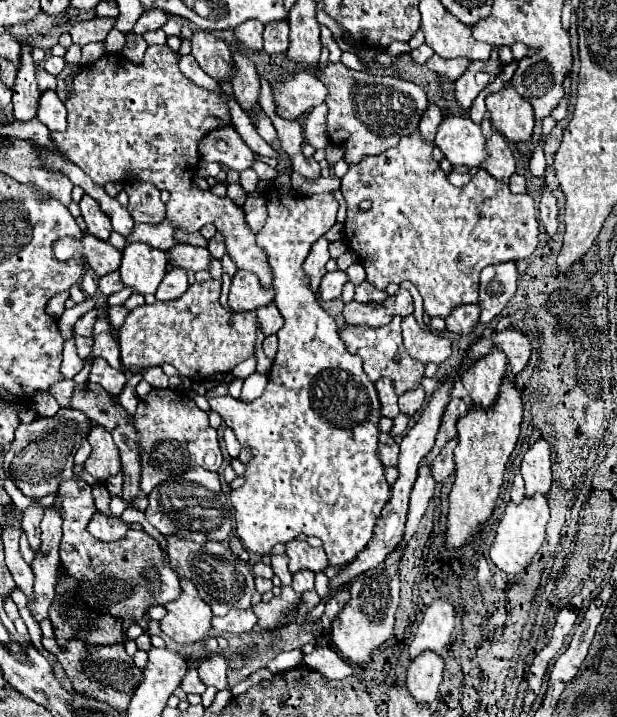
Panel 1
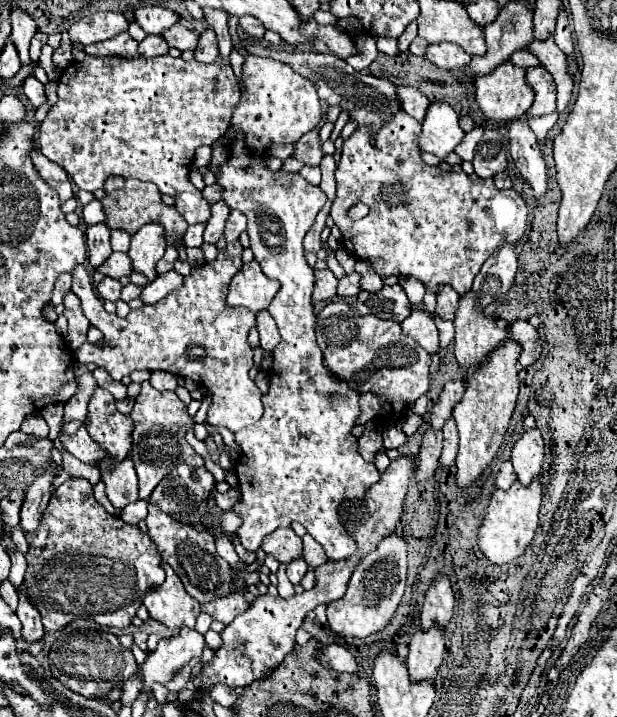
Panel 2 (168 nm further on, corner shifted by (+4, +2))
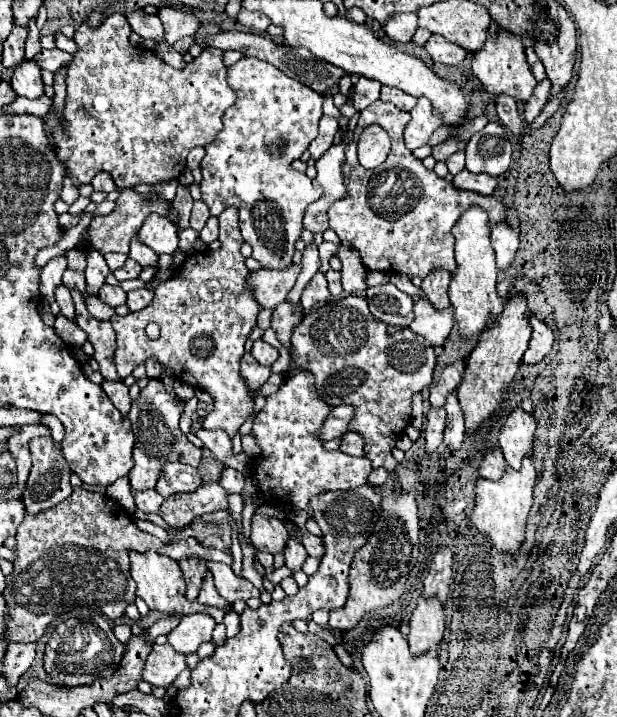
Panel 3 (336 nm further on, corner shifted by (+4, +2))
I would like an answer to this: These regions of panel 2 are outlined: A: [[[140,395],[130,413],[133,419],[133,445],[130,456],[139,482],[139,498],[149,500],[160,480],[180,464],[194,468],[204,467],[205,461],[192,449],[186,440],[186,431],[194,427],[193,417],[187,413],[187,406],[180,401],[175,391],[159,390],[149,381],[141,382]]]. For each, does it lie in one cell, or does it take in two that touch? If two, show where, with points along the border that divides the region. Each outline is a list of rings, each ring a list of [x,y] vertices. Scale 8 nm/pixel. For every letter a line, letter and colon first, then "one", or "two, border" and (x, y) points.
A: one

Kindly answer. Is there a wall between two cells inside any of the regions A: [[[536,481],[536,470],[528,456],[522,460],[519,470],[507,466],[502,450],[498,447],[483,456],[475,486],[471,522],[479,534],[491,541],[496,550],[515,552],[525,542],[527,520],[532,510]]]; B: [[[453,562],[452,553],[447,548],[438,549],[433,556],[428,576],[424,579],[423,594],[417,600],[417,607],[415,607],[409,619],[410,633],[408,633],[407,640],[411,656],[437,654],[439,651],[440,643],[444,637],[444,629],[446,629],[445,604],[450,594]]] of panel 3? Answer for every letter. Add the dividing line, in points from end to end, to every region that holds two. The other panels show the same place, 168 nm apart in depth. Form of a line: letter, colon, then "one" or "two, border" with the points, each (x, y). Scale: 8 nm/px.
A: two, border (507, 466), (504, 469), (504, 473), (496, 481), (479, 476)
B: two, border (421, 595), (425, 597), (434, 596), (444, 606)

